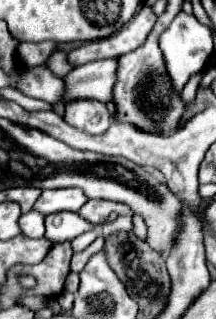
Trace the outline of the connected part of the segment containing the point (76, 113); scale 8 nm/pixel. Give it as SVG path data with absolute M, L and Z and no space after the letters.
M74 99L66 103L64 121L70 125L80 125L86 133L100 135L110 127L110 113L106 103L94 99Z

